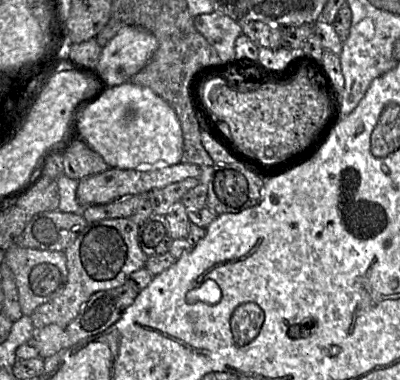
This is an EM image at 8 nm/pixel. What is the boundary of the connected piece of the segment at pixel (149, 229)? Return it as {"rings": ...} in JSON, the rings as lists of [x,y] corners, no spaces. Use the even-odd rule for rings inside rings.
{"rings":[[[152,214],[138,226],[138,242],[148,257],[169,252],[172,241],[165,215]]]}

